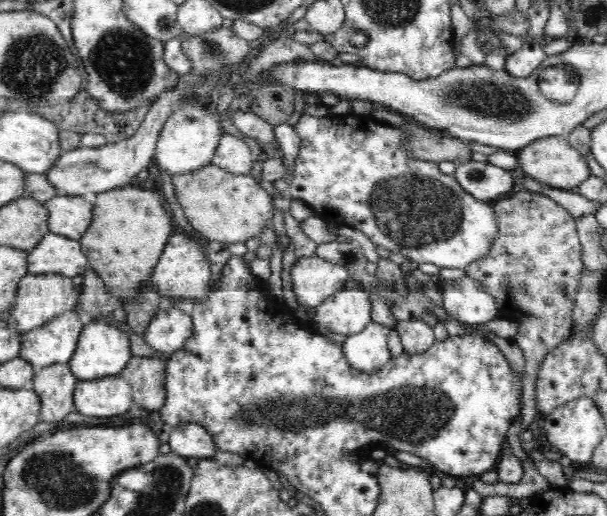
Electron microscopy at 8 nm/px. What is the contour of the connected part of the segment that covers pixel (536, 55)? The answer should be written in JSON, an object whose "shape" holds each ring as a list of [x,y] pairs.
{"shape":[[[543,42],[525,43],[505,60],[504,70],[515,77],[526,78],[536,68],[541,68],[547,57],[543,51]]]}

